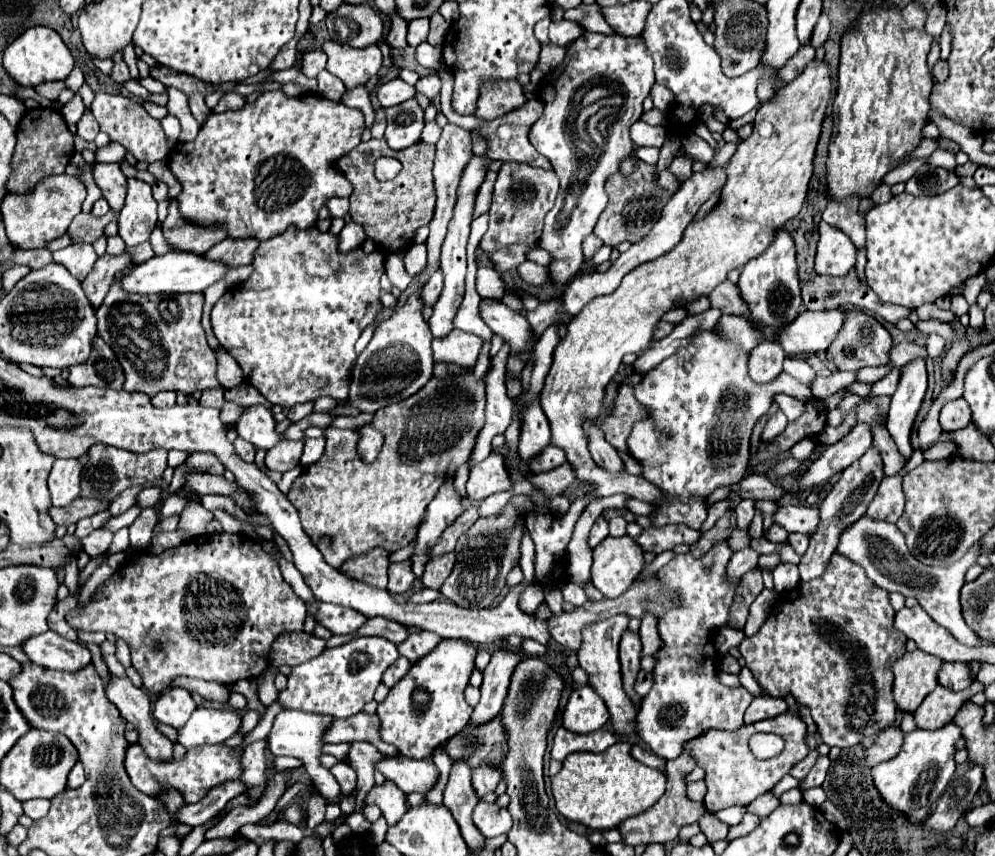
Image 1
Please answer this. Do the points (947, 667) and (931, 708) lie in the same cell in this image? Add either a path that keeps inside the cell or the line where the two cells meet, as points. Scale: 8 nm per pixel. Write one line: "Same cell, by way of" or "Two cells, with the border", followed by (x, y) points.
Two cells, with the border (938, 685), (945, 686), (945, 688), (960, 692), (969, 688), (969, 686), (971, 686), (972, 684), (972, 681)

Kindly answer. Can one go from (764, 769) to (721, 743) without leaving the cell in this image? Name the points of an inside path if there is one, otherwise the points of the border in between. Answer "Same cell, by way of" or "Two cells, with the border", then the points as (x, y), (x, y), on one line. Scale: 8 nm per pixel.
Same cell, by way of (745, 757)

